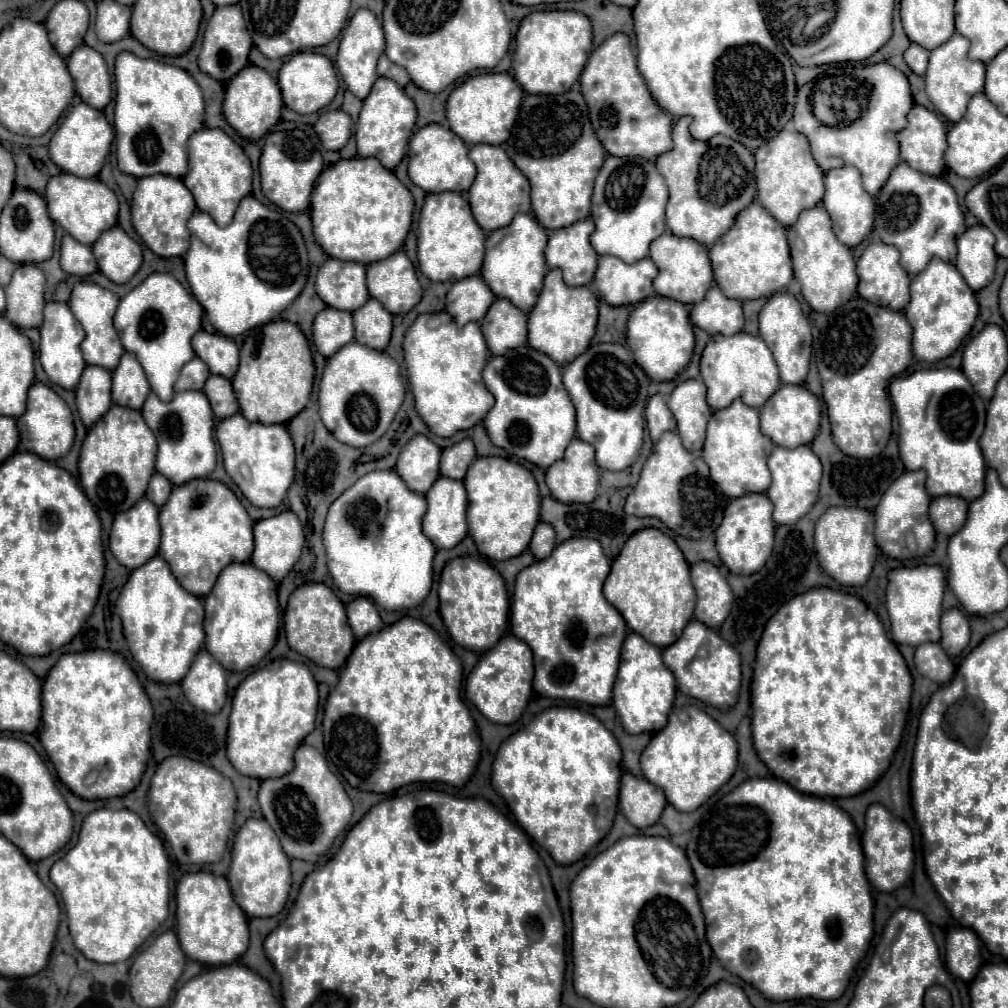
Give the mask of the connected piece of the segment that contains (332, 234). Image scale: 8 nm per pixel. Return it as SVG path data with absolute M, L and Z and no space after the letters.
M354 157L342 159L320 173L312 191L310 213L314 237L330 257L370 265L404 247L412 225L414 197L380 161Z

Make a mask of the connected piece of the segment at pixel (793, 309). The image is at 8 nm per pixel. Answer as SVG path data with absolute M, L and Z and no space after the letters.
M784 291L772 295L764 305L764 309L760 311L758 319L760 319L760 337L766 341L776 359L782 383L792 385L804 383L812 355L812 333L810 333L810 321L804 317L796 297Z

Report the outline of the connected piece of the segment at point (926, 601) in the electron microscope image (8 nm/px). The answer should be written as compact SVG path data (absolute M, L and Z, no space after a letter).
M918 565L918 567L900 567L888 573L886 589L886 609L892 621L892 639L898 645L920 645L928 641L940 641L940 615L942 615L942 597L946 579L938 565Z

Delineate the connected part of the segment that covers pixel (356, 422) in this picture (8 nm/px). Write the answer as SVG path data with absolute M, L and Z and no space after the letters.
M352 341L326 363L318 395L320 419L338 441L352 447L366 447L388 431L404 395L406 391L398 363L388 353Z

